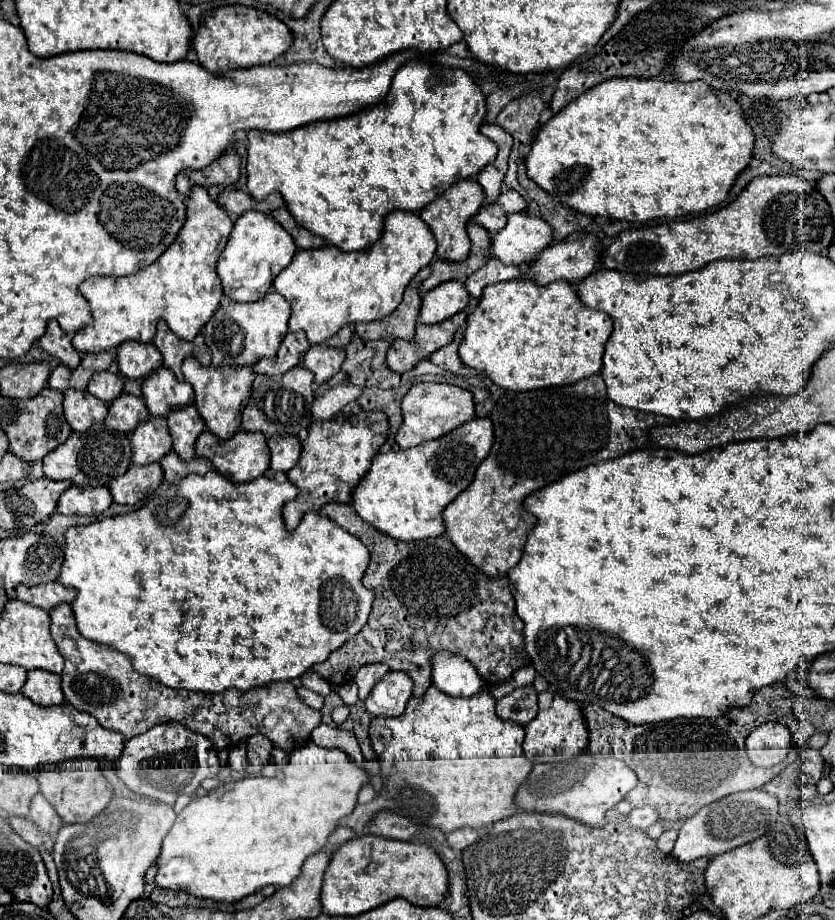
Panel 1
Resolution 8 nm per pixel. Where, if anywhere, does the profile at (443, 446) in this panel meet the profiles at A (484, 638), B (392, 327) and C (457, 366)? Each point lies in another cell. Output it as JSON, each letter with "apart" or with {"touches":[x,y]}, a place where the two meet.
{"A":{"touches":[390,535]},"B":"apart","C":"apart"}

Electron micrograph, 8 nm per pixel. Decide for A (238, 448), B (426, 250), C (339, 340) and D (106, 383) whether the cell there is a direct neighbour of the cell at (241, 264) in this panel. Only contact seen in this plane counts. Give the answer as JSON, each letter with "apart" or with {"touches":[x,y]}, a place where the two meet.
{"A":"apart","B":{"touches":[283,269]},"C":"apart","D":"apart"}

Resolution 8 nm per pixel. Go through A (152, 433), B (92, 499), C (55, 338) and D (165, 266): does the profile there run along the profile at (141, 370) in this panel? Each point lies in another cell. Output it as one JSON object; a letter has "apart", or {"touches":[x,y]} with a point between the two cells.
{"A":"apart","B":"apart","C":"apart","D":{"touches":[134,341]}}

